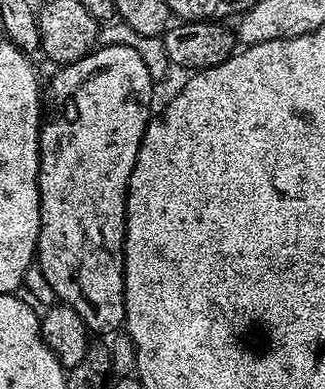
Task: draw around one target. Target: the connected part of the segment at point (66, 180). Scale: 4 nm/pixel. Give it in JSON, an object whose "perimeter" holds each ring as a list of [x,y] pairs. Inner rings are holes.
{"perimeter":[[[107,44],[77,60],[56,69],[53,81],[47,84],[47,107],[43,112],[41,126],[41,169],[37,175],[37,185],[41,195],[41,229],[37,235],[36,263],[40,265],[47,281],[50,282],[56,299],[60,303],[71,306],[79,318],[83,318],[90,333],[113,332],[125,323],[125,199],[129,196],[129,179],[139,154],[139,146],[143,142],[143,134],[149,126],[151,111],[148,104],[153,100],[153,87],[155,81],[148,73],[147,66],[140,54],[131,46]]]}

